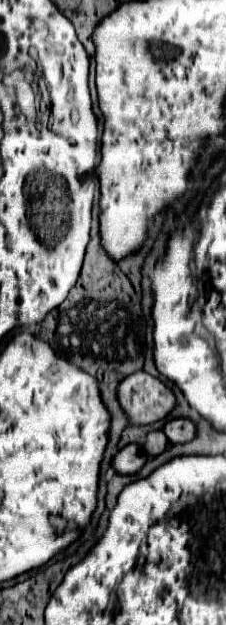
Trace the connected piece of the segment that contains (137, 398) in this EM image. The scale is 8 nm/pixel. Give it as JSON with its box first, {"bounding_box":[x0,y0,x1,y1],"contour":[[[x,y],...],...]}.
{"bounding_box":[118,371,176,425],"contour":[[[146,371],[128,375],[118,387],[118,399],[134,425],[156,423],[176,407],[176,395]]]}

